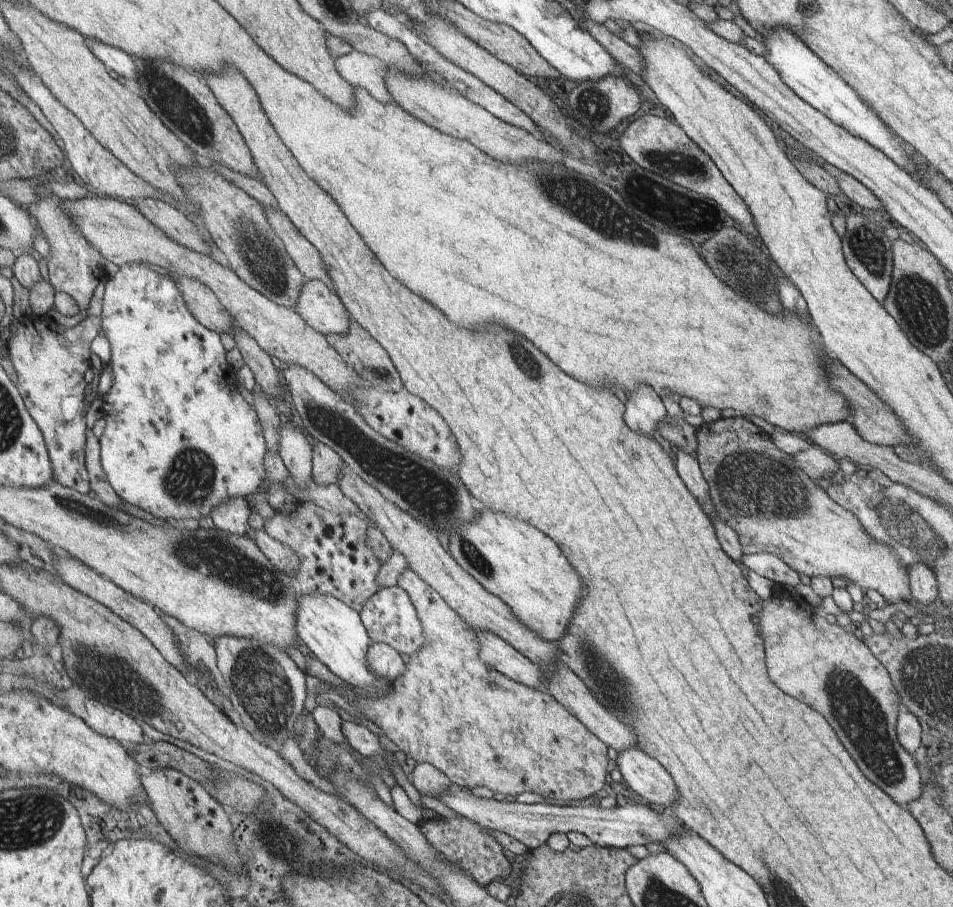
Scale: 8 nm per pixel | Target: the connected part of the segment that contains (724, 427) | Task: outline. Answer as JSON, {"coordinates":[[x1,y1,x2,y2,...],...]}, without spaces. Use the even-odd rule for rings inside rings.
{"coordinates":[[743,415,703,423,697,429,697,461,709,484,715,504,716,521,724,521,739,534,742,553,770,553,781,558,790,568,810,577,846,578,863,590,877,590,886,603,914,600,909,572,894,549,873,541,859,520,841,504,834,502,817,482,797,464,792,455,780,450,773,440]]}

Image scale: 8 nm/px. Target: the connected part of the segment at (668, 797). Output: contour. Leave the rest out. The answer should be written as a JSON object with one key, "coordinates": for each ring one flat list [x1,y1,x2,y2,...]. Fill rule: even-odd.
{"coordinates":[[638,746,630,747,628,751,620,751,613,761,613,766,619,768,623,782,628,784,636,794,640,794,644,800,648,800,650,806,669,811,670,806,675,805,679,794,670,772]]}

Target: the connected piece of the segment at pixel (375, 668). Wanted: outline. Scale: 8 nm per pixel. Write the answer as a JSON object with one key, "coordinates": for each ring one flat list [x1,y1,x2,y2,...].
{"coordinates":[[372,643,368,650,368,666,374,674,386,676,392,682,405,671,406,662,397,649,386,643]]}

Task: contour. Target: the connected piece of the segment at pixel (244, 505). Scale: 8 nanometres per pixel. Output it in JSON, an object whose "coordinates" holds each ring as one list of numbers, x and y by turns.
{"coordinates":[[232,499,214,509,211,518,218,529,230,535,251,537,248,516,252,510,246,499]]}

